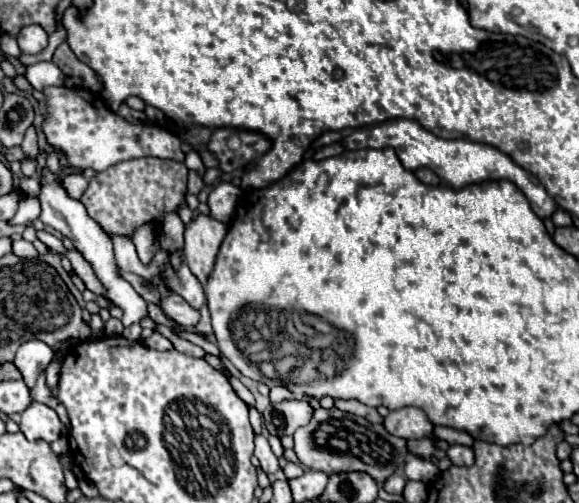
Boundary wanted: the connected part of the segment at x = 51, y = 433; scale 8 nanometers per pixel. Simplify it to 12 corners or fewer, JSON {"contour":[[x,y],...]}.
{"contour":[[32,402],[20,420],[28,440],[54,442],[62,422],[40,402]]}

